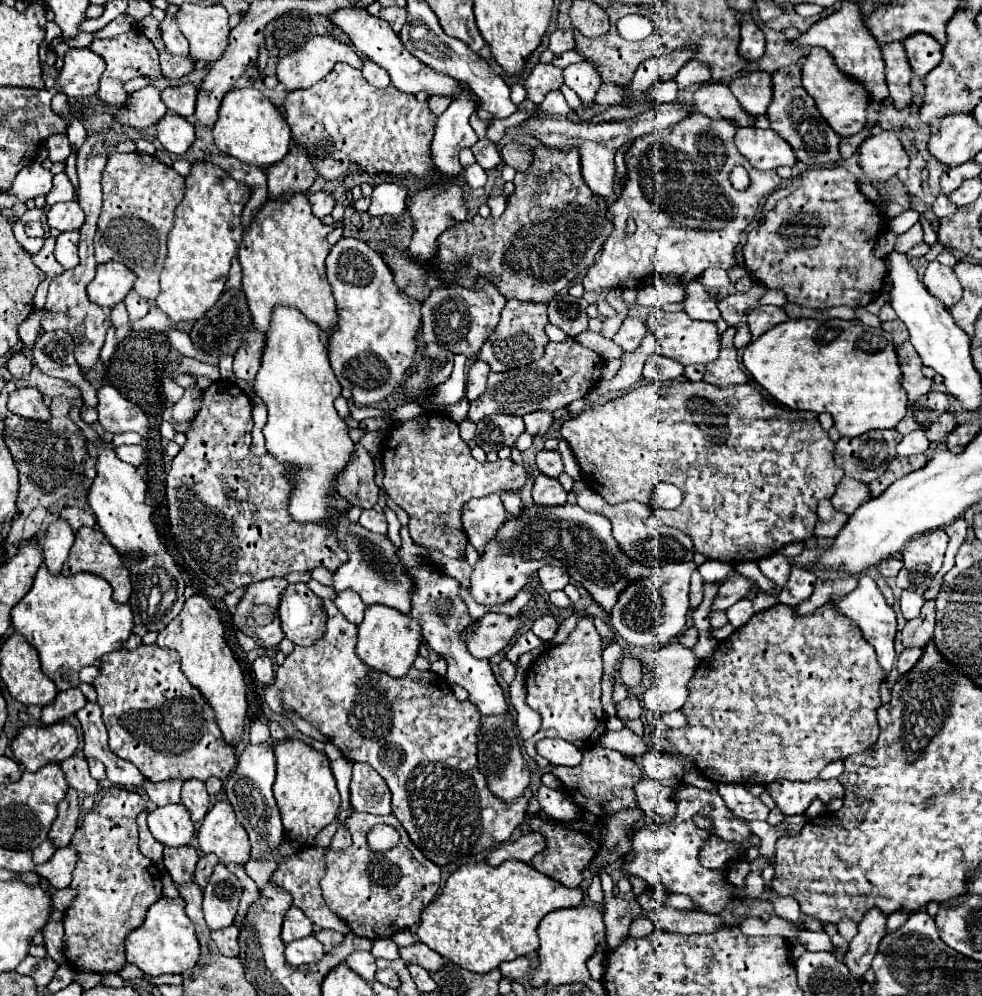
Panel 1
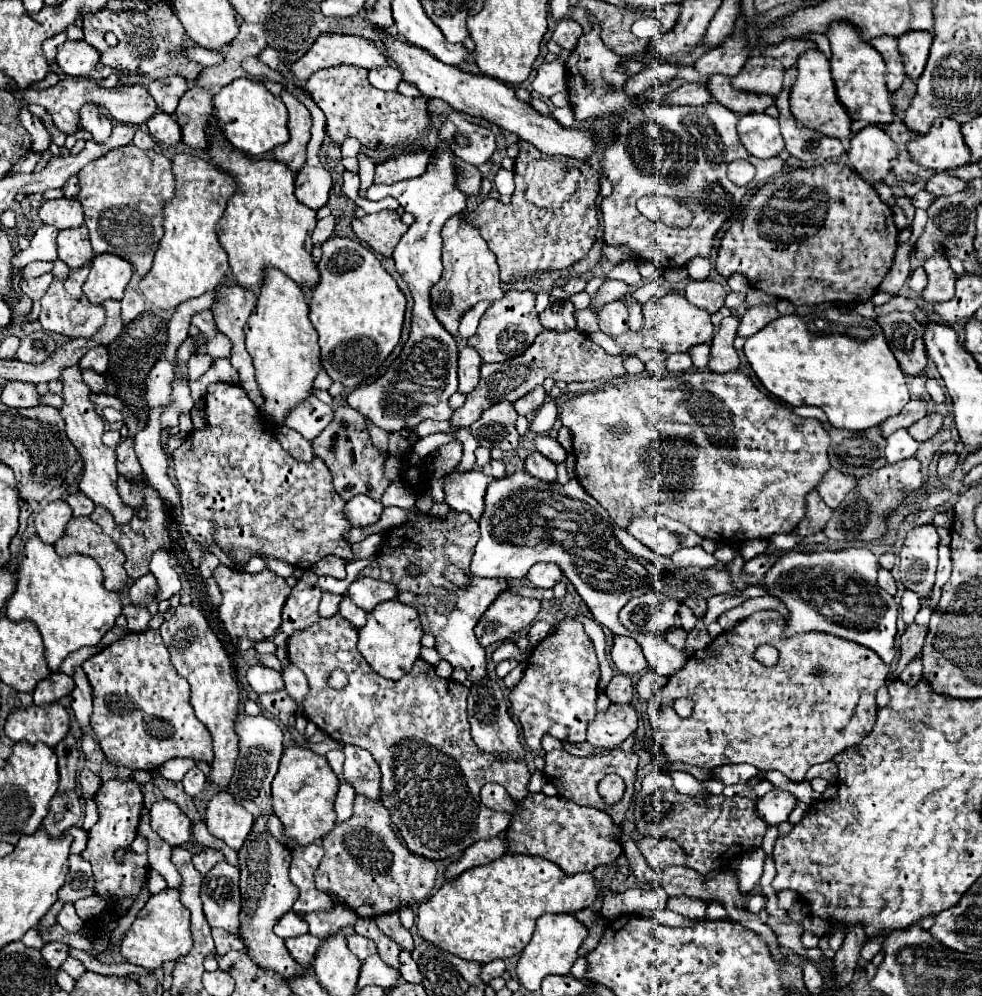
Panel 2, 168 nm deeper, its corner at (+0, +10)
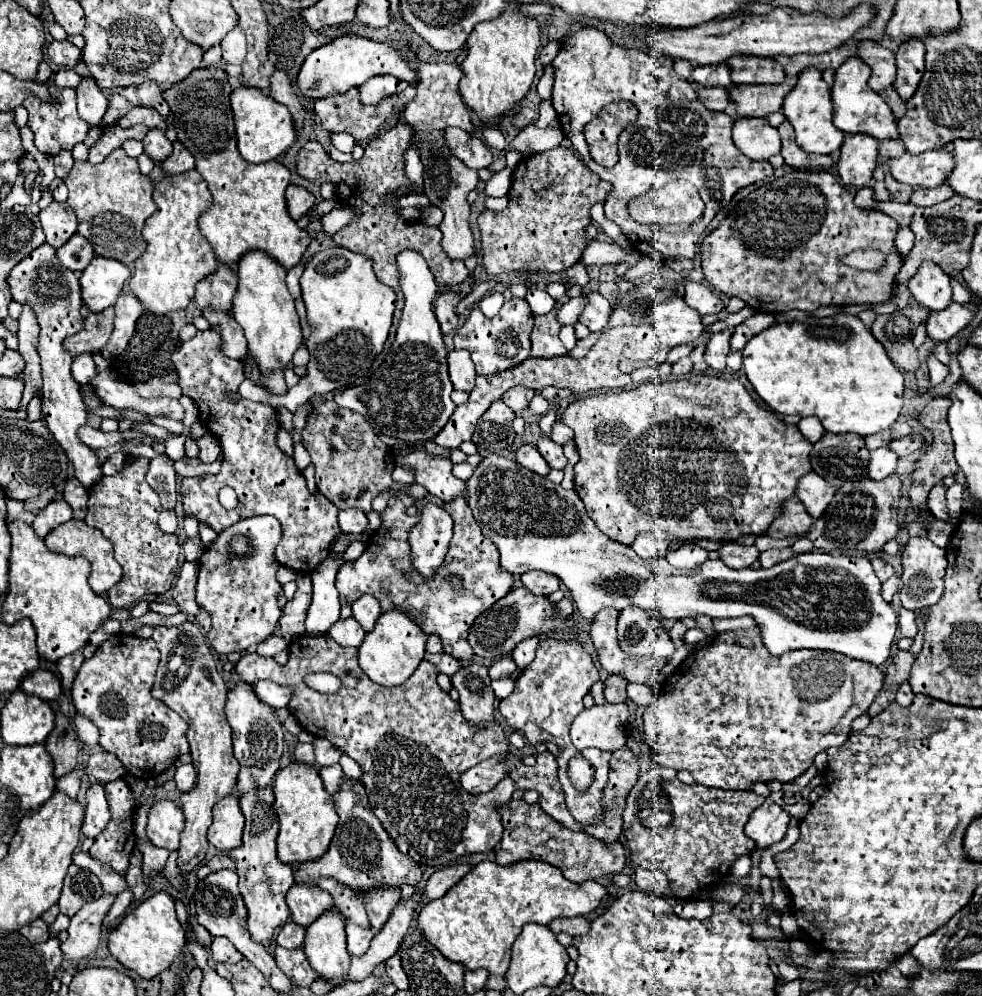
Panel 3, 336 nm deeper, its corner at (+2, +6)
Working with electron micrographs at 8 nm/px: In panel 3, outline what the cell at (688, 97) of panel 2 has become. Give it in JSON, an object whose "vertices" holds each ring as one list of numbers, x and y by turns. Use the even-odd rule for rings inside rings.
{"vertices":[[698,87,698,101,712,111,726,111,728,93,724,87]]}

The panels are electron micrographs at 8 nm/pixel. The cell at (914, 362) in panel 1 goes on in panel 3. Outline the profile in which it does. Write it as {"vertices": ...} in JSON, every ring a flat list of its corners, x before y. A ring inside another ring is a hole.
{"vertices":[[878,315,870,327,872,335,884,345,892,363,902,369,914,373,920,367,918,349,912,343,912,325,902,315]]}

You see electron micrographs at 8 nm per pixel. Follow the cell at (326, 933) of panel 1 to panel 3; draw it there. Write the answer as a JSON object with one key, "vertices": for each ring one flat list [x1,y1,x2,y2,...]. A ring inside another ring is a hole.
{"vertices":[[296,883,286,893,286,903,290,907,292,921,304,927,312,925,322,913,334,907,330,893,324,893,322,889,312,885,296,885]]}

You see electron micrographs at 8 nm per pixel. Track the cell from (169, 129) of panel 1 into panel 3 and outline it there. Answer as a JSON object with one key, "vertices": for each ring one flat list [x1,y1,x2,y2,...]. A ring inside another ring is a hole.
{"vertices":[[148,129,148,135,142,139,142,143,144,143,144,151,154,161,164,161,172,153,172,143,168,141,162,129]]}

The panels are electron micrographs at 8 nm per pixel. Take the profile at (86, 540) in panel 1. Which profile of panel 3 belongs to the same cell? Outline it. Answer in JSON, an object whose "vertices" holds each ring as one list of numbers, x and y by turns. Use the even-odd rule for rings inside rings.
{"vertices":[[70,519,68,523,62,523,58,525,52,533,48,533,48,539,44,539,46,547,54,553,62,553,62,555,82,555,86,557,90,563,92,563,92,575,90,575,90,585,92,585,92,591,96,595,106,595,112,585,116,585,120,579,122,579,122,567,118,565,118,561,114,559,114,553,112,553,112,543,96,529,96,527,90,527,86,525,84,521,78,521,78,519]]}

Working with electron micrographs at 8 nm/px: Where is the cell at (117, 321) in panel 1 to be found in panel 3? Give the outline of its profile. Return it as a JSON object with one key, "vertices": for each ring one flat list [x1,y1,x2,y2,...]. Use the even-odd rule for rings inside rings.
{"vertices":[[108,307,106,311,100,313,90,313,84,321,84,329,66,337,64,349,72,357,78,357,82,353,100,353,110,339,112,323,114,323,114,307]]}

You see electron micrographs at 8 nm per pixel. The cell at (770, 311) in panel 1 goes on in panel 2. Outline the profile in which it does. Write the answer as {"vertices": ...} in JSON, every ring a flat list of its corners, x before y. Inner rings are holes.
{"vertices":[[756,305,746,309,746,313,740,319,740,329,738,335,740,337,750,337,754,333,758,333,762,327,766,327,768,323,772,323,778,317,778,311,774,305]]}

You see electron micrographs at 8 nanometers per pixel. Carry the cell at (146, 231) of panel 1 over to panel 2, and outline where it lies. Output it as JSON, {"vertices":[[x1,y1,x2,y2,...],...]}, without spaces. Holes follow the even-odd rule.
{"vertices":[[128,145,108,151,104,157,82,167,78,179,80,191,76,199,84,207,94,253,114,253,130,261,144,277,152,267,164,233,162,207,174,195,172,163,162,153]]}

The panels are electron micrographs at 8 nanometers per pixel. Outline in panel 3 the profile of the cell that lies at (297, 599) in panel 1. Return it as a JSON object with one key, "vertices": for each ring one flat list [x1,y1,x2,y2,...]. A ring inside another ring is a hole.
{"vertices":[[308,573,298,575,296,583,298,583,298,591,290,601,286,601,282,609,282,617,280,617,280,633,288,643,292,643,296,637,306,633,304,621,306,621,308,605,312,601,311,576]]}

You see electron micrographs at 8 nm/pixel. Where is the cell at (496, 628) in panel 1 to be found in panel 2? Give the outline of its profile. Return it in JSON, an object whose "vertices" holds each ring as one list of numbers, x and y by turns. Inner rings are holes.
{"vertices":[[504,591,480,617,474,635,482,647,506,641,514,633,532,625,540,611,540,601]]}

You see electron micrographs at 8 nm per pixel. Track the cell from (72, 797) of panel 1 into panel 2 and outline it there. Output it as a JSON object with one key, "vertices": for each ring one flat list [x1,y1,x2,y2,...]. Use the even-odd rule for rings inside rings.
{"vertices":[[68,731,64,741,54,747,54,753,58,755,60,791,72,791,76,787,76,763,80,757,80,751,76,747,76,739,74,739,72,731]]}

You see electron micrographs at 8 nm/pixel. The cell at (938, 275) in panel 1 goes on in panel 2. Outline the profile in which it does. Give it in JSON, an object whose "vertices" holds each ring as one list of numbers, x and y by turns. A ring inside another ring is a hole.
{"vertices":[[930,257,924,263,924,271,928,275,928,285,922,291,922,299,928,303,942,303,942,301,950,301,950,297,954,297,954,281,956,275,950,269,950,263,946,257]]}

